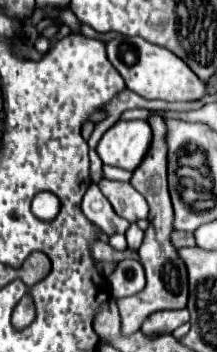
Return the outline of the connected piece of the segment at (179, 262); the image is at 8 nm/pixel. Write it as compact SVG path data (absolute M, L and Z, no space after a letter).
M152 112L148 118L148 124L152 126L154 132L154 140L152 140L152 148L148 150L144 162L132 173L130 184L148 200L150 204L150 226L146 230L144 242L138 250L140 254L140 262L146 270L146 286L142 292L138 292L136 296L128 296L118 300L118 308L122 314L122 330L126 334L132 334L136 330L140 330L142 322L160 310L178 310L184 308L188 302L188 270L184 266L184 260L178 254L178 248L172 246L172 218L174 218L174 210L172 210L172 202L170 202L170 194L168 194L168 182L166 182L166 128L164 128L164 120L160 118L160 114Z

